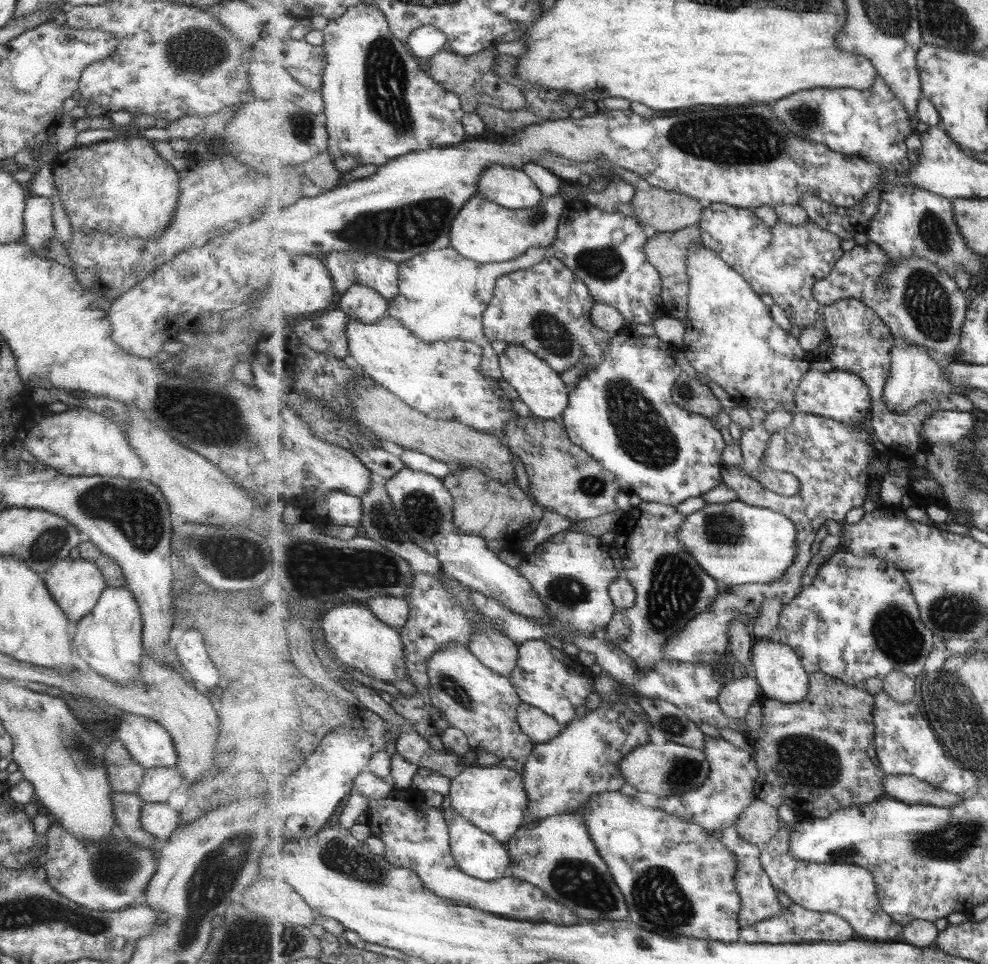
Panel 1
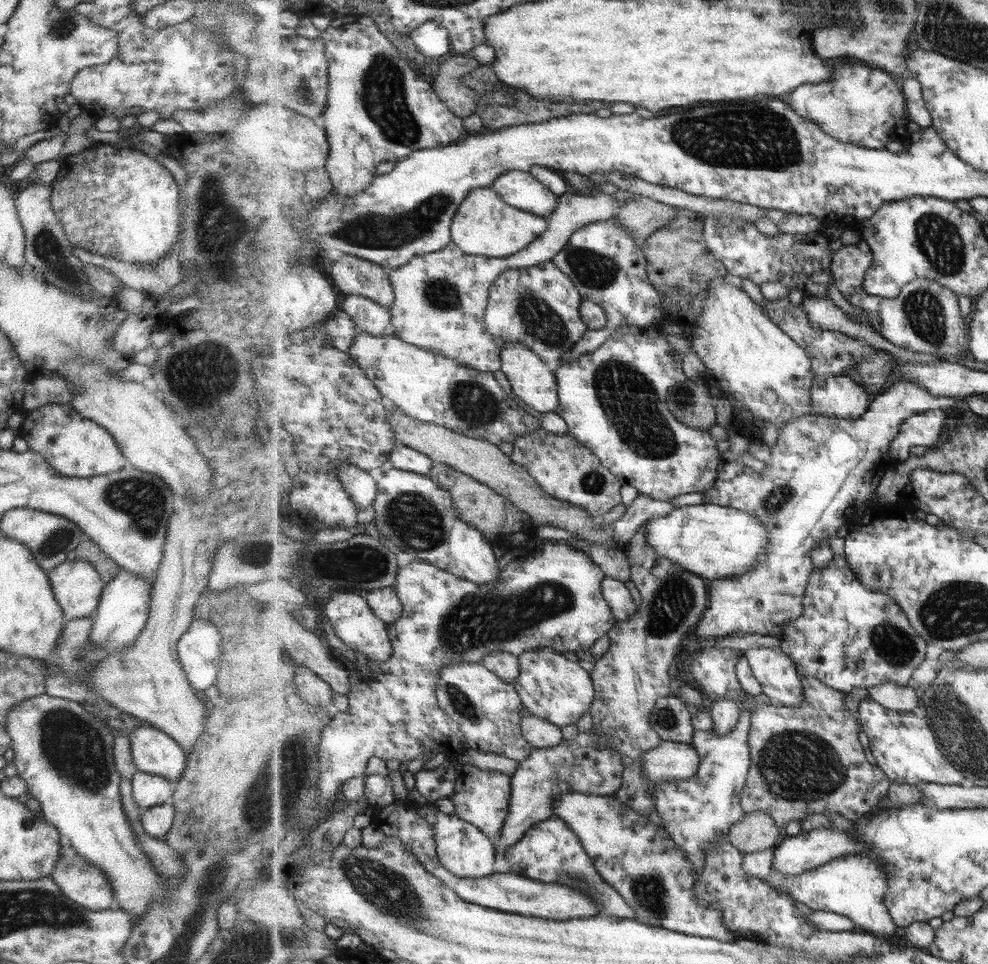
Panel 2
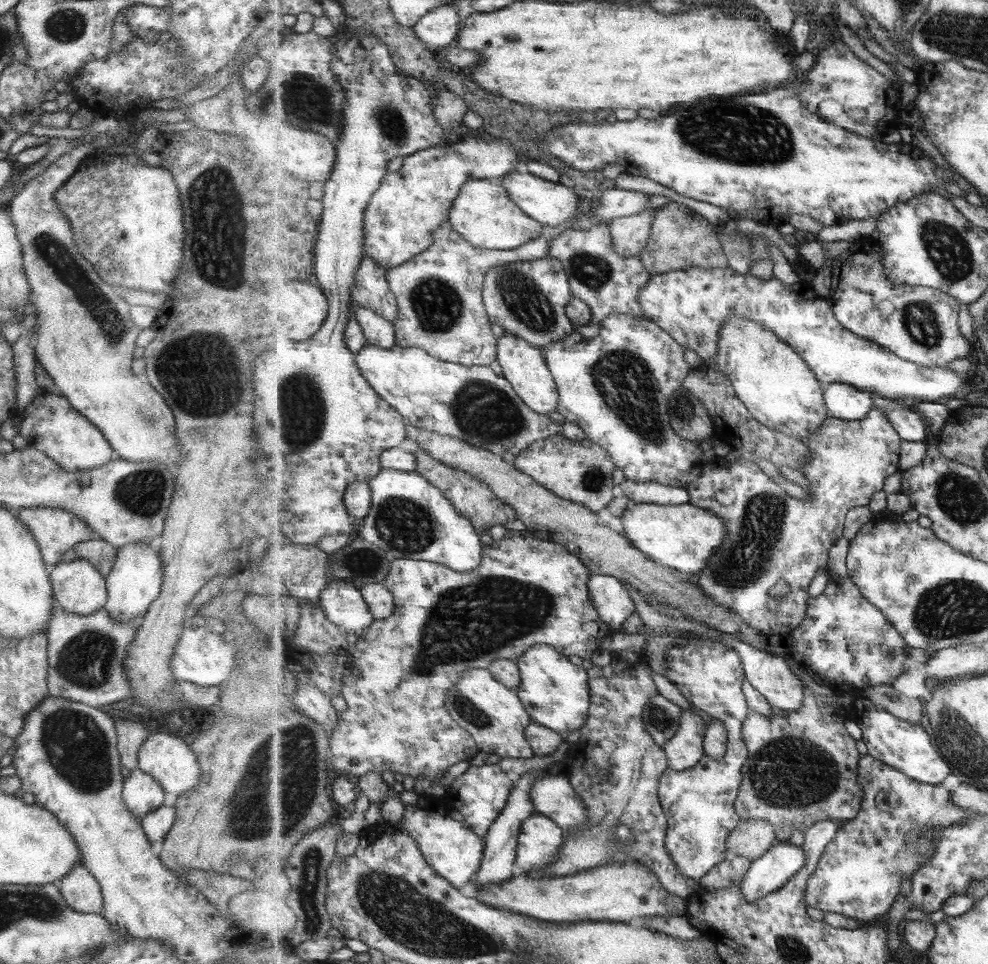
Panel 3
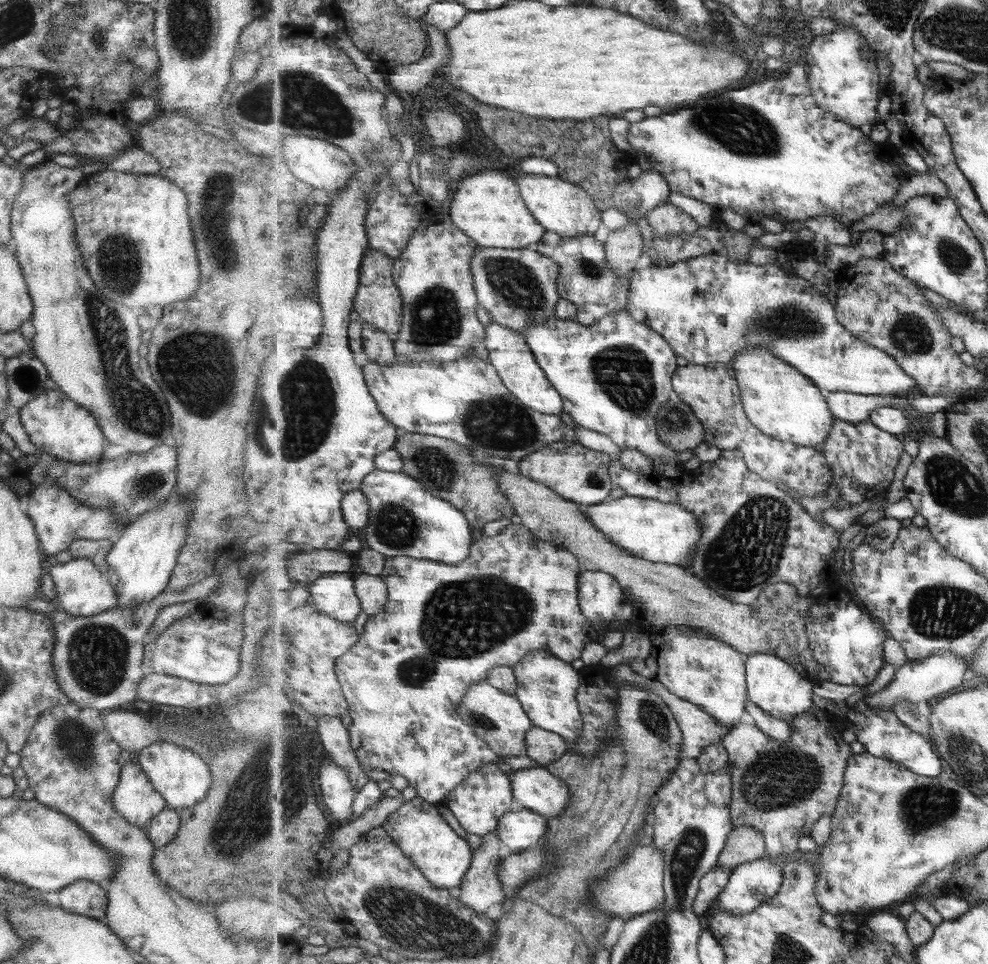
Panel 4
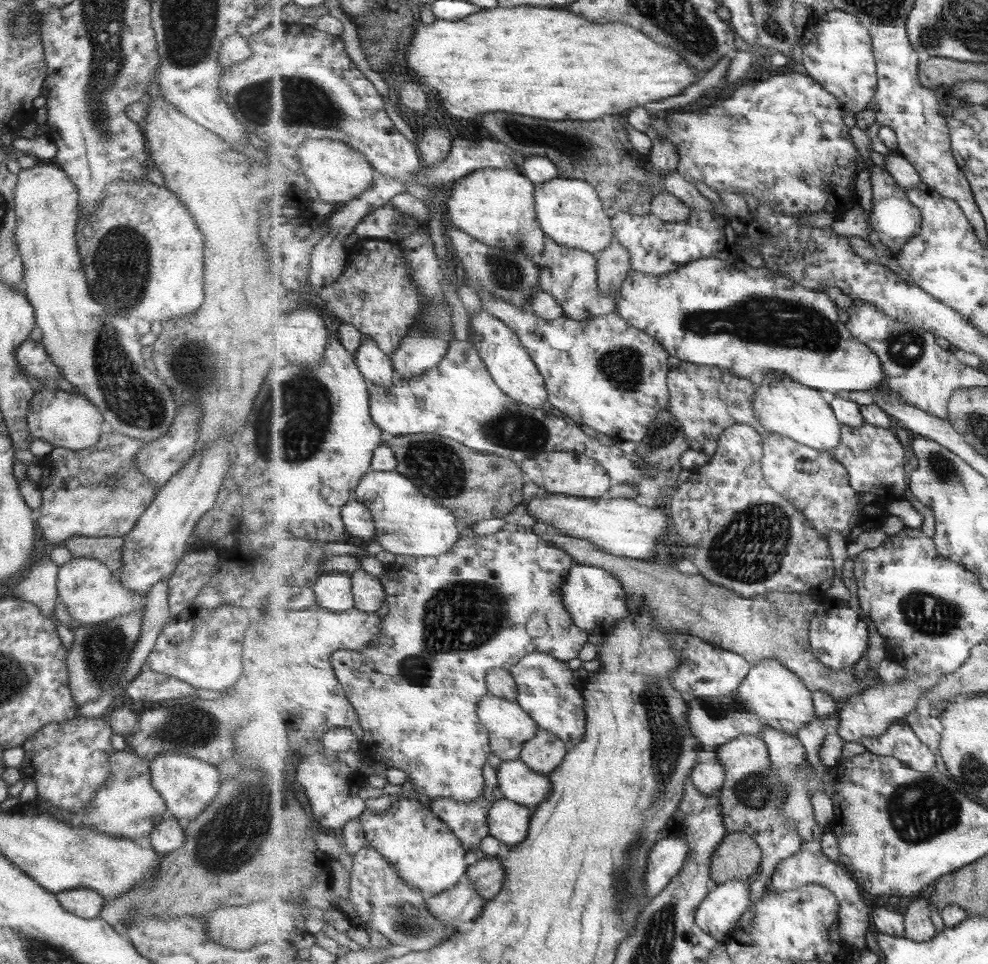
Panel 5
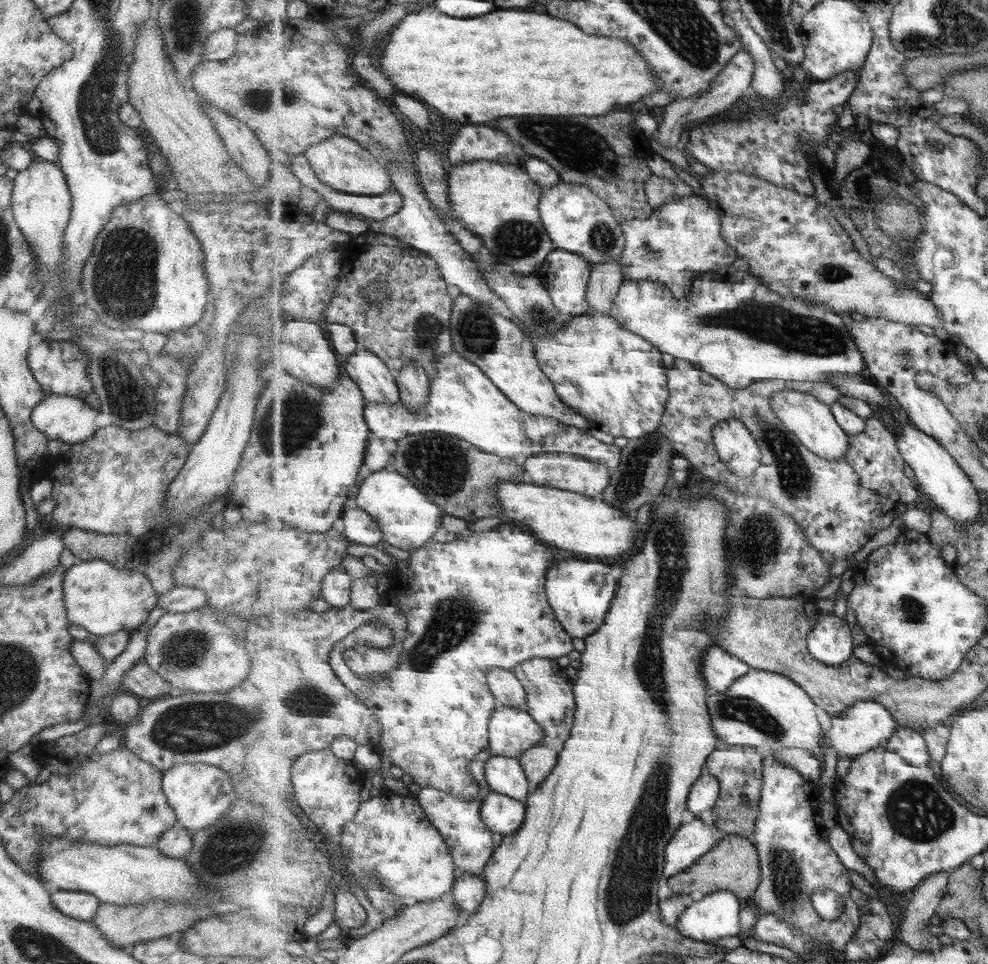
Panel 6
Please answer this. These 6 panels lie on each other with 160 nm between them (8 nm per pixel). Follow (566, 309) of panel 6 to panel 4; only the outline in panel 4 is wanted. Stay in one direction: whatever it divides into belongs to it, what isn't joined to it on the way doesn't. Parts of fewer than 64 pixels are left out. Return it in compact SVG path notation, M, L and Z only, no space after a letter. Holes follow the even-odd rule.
M546 231L542 241L535 246L537 251L559 265L557 290L560 290L560 298L577 305L577 321L585 326L593 326L613 312L626 310L629 302L629 276L618 277L609 268L604 244L605 241L596 240L593 236L563 238L555 232Z

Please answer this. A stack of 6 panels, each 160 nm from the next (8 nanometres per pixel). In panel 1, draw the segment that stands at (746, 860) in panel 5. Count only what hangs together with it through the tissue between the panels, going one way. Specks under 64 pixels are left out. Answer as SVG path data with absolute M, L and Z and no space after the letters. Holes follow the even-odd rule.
M763 800L754 801L736 823L741 838L755 845L765 845L786 826L775 807Z

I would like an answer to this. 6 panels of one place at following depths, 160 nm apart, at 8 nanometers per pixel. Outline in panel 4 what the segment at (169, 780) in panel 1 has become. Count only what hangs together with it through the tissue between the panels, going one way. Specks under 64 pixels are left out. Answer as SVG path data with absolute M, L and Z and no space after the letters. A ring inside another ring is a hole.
M127 759L121 764L111 807L125 822L139 829L145 829L165 808L163 799L153 791L141 767Z

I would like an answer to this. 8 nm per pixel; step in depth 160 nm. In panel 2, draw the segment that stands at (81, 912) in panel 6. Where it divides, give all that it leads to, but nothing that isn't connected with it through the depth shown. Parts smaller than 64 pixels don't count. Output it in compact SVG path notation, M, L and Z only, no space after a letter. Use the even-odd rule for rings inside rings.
M64 840L61 844L59 857L49 876L61 894L90 911L117 908L104 872L89 865Z

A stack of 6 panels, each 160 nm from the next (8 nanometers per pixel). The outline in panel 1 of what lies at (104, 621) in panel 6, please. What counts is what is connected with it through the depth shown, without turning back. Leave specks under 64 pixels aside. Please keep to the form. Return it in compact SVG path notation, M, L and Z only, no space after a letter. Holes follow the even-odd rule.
M65 558L54 562L45 571L42 579L51 598L71 622L83 618L95 606L99 595L106 588L99 569L92 562L83 559Z

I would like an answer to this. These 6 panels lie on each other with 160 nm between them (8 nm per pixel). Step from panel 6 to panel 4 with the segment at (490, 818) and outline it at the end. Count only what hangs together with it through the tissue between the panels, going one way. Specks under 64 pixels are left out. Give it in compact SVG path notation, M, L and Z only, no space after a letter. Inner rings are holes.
M529 809L507 812L496 829L498 837L513 853L523 852L547 841L547 818Z

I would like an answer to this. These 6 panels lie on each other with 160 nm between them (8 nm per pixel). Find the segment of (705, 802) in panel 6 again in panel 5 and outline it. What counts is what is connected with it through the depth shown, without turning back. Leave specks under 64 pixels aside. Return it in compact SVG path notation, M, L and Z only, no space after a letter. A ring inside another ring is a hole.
M699 750L697 766L691 770L689 777L705 797L720 792L726 781L726 770L717 757L717 751Z

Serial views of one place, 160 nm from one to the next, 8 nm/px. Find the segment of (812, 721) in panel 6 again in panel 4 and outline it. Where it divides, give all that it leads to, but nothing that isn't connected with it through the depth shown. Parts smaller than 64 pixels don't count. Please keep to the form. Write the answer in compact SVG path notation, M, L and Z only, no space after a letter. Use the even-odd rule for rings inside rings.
M749 654L746 677L748 698L775 718L794 720L796 716L813 708L813 682L784 658L773 654ZM618 664L617 666L608 668L608 670L611 670L612 675L615 678L618 678L618 680L625 680L630 683L635 683L636 685L641 685L654 693L659 693L665 699L665 702L668 702L668 705L672 708L684 734L684 744L682 744L683 761L699 758L709 745L722 742L724 736L730 731L728 726L721 724L719 720L709 714L709 711L706 711L697 703L679 698L679 696L673 694L673 692L671 692L662 682L651 678L650 674L635 672L635 670L631 670L631 666L628 664Z

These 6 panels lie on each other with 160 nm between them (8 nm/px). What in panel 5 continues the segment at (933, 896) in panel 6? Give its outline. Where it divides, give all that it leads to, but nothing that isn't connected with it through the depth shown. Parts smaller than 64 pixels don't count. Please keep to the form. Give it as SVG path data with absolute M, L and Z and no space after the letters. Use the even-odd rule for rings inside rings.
M916 898L904 913L906 933L905 937L915 941L928 941L937 936L937 928L931 920L931 910L935 909L929 904L929 899Z

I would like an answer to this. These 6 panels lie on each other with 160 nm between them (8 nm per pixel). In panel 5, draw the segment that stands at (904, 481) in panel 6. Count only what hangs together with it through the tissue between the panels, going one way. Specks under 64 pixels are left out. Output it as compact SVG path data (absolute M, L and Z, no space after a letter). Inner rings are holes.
M865 423L861 428L842 425L841 445L833 451L834 458L842 462L847 468L850 482L853 487L862 493L873 492L878 499L893 500L894 498L907 497L909 495L910 484L908 483L909 470L905 458L905 446L895 435L895 430L885 427L875 426Z

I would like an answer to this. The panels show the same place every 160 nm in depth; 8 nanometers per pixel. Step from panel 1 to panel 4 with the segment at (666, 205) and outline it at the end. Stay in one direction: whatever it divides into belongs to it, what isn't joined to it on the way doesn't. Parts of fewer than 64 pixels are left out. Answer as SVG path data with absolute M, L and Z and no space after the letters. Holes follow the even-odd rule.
M632 222L621 230L610 232L604 245L609 268L618 277L628 277L644 252L640 226L636 222Z

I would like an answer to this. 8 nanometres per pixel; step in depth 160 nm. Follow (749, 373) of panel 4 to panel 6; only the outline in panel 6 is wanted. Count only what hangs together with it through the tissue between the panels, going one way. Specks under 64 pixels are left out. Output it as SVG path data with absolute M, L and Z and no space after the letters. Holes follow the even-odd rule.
M789 389L777 393L772 398L772 407L776 415L800 438L808 450L829 461L839 461L847 457L851 435L837 422L830 405L821 402L811 393Z

